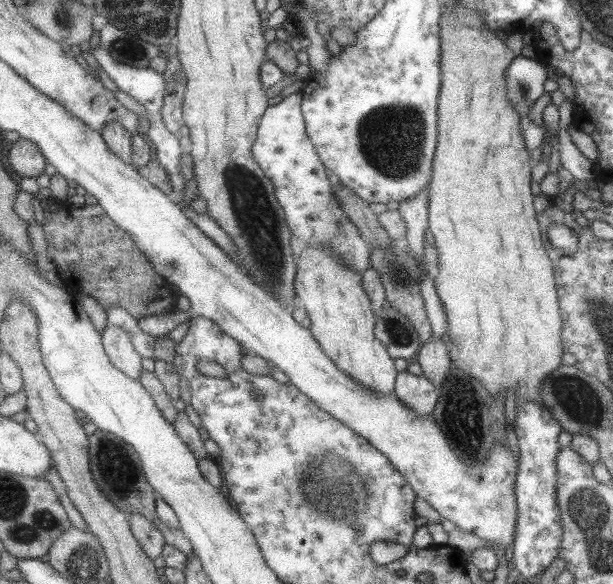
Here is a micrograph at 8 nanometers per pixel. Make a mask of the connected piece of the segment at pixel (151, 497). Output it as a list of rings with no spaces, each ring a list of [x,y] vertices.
[[[98,429],[89,435],[92,474],[101,486],[103,493],[122,511],[130,514],[143,514],[151,520],[164,534],[168,542],[178,547],[188,556],[195,552],[192,541],[181,528],[169,528],[156,514],[157,490],[150,484],[145,473],[141,454],[129,442],[111,432]]]

